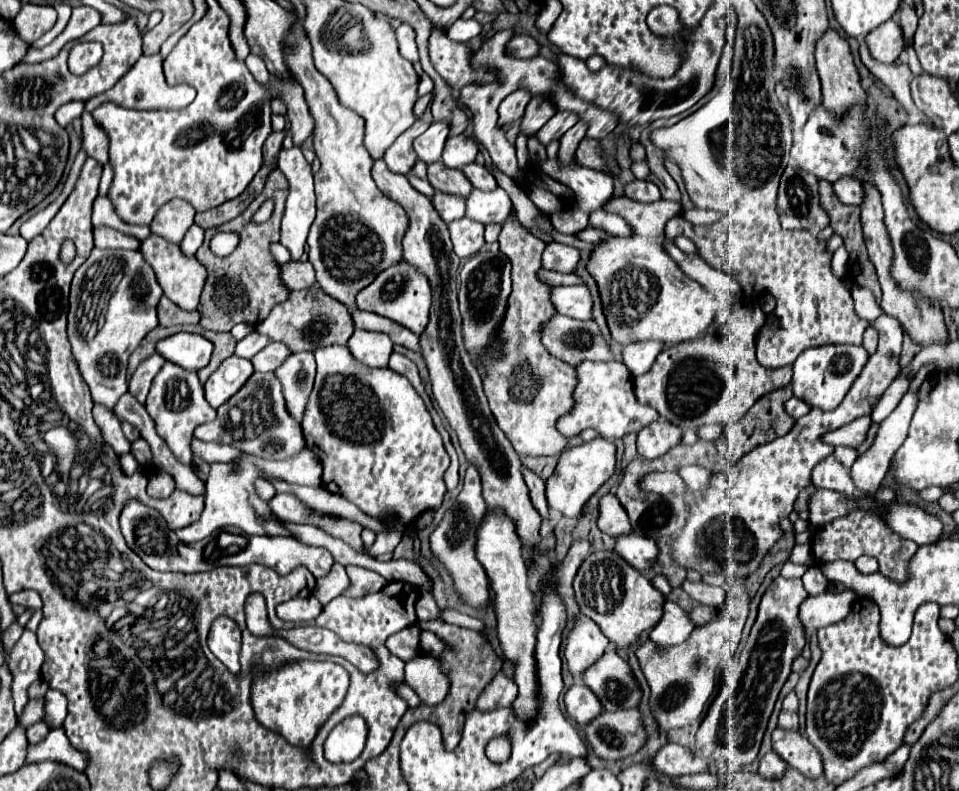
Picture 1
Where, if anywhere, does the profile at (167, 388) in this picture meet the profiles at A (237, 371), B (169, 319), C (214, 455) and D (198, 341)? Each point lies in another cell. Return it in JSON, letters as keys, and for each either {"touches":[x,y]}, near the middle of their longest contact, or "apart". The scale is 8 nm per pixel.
{"A":{"touches":[207,400]},"B":"apart","C":{"touches":[190,446]},"D":{"touches":[181,366]}}

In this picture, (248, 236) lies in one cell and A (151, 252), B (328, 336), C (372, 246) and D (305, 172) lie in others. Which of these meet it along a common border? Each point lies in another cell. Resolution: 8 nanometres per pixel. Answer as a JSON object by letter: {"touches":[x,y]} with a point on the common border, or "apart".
{"A":{"touches":[205,280]},"B":{"touches":[272,307]},"C":"apart","D":{"touches":[285,201]}}

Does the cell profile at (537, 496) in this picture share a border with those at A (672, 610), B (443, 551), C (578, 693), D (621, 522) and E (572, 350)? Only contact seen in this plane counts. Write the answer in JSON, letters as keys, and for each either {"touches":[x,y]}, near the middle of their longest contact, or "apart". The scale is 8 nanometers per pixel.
{"A":"apart","B":"apart","C":"apart","D":"apart","E":"apart"}

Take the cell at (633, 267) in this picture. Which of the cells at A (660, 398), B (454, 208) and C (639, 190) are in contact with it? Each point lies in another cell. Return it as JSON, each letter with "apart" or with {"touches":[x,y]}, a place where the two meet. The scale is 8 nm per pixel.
{"A":{"touches":[687,340]},"B":"apart","C":{"touches":[641,202]}}

